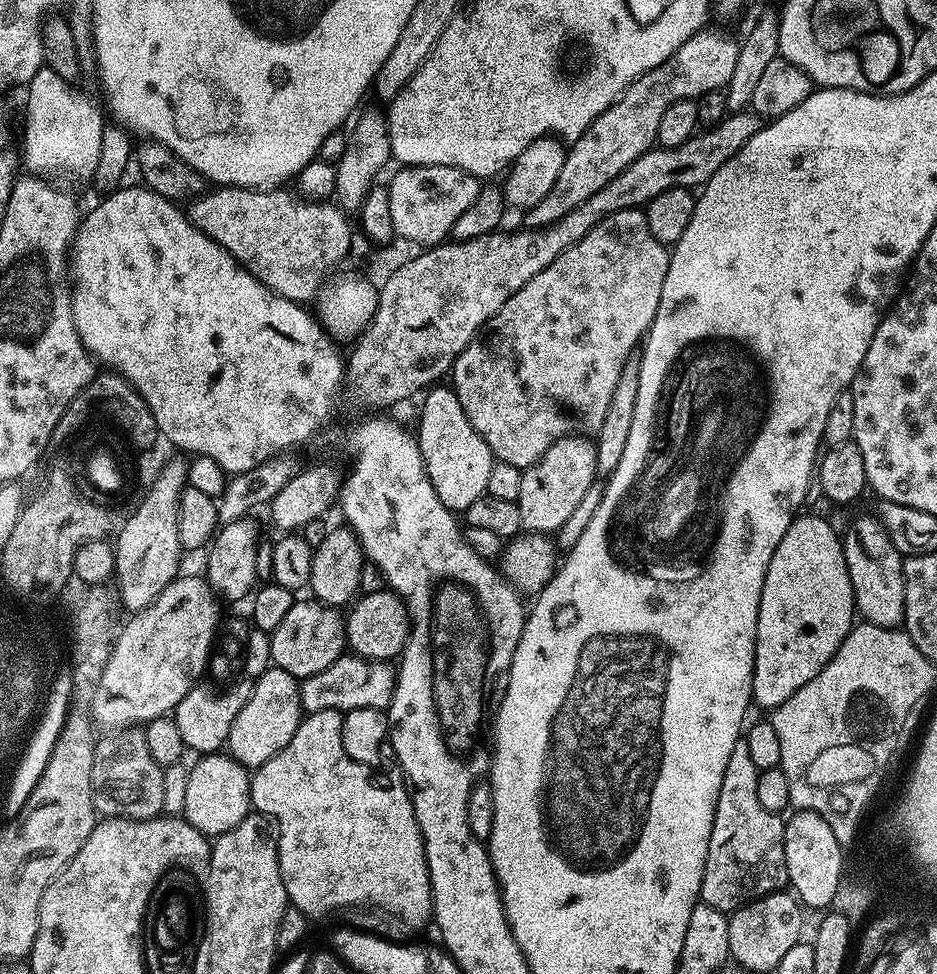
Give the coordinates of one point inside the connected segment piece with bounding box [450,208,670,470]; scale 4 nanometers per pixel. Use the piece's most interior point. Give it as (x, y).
(573, 327)

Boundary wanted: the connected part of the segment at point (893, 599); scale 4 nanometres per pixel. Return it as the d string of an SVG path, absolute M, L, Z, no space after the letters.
M879 515L856 516L848 533L842 536L846 570L850 574L852 593L856 599L856 612L867 623L877 624L883 628L895 628L903 625L904 603L904 560L900 551L890 542Z

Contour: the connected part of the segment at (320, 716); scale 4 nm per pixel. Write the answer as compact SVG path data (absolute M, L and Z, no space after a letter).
M335 708L334 710L322 710L321 712L307 713L301 719L298 730L294 730L294 738L274 754L265 764L251 773L252 781L252 807L259 815L267 818L274 825L274 839L278 850L278 862L280 863L280 873L282 882L286 886L288 903L291 907L302 910L309 918L324 916L331 908L344 908L347 904L377 904L380 908L385 908L388 912L393 912L396 916L401 916L408 924L429 923L432 916L432 887L430 886L430 874L428 873L428 863L424 853L424 839L420 833L420 827L414 814L414 806L410 789L405 777L400 774L396 776L379 776L367 764L354 762L349 756L345 756L340 751L340 721L342 714Z

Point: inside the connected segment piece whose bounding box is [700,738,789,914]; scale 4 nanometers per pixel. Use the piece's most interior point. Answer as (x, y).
(746, 859)

